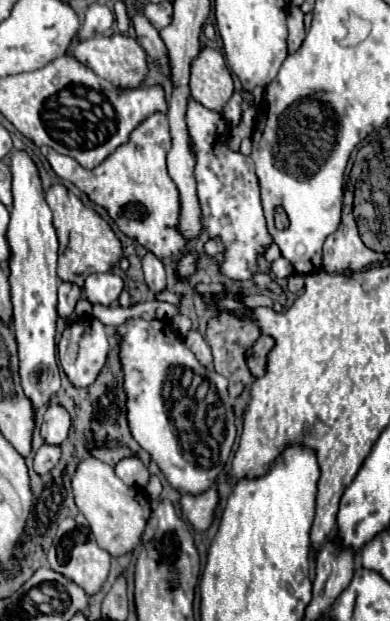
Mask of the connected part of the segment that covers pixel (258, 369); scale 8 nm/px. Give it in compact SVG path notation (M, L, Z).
M260 336L258 342L252 346L252 350L248 350L246 360L248 360L248 368L250 372L260 378L266 372L266 356L268 352L274 348L274 338L272 336Z

